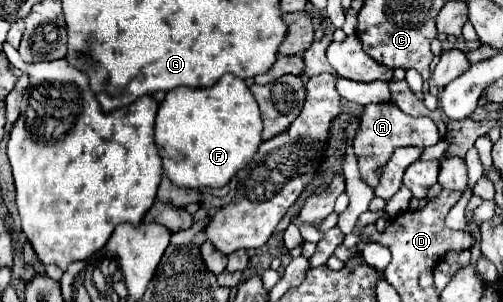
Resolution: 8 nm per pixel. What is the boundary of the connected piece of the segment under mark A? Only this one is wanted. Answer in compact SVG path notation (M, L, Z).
M394 102L364 106L362 116L360 116L360 128L354 136L354 152L356 152L356 158L358 158L358 170L360 170L362 180L370 188L376 188L378 180L380 180L378 168L382 168L390 160L392 152L398 146L422 146L420 138L424 138L424 146L434 146L440 140L438 128L430 118L408 116Z

